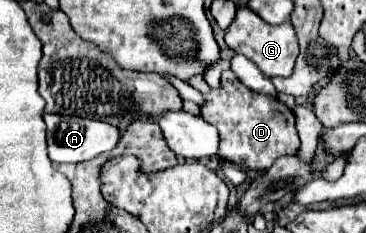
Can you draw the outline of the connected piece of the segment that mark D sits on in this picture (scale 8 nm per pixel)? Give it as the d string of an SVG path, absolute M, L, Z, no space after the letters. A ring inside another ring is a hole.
M228 69L222 71L220 87L212 89L202 75L194 75L188 83L204 95L204 103L200 105L200 115L204 121L214 125L220 135L218 157L230 161L244 171L266 171L270 165L282 155L294 155L300 147L300 139L296 133L294 113L280 103L276 97L252 91L244 87L236 75Z

